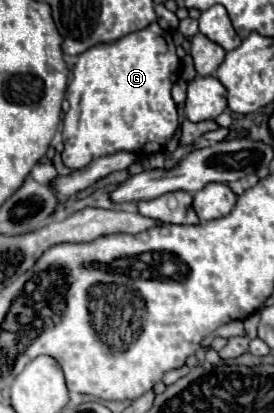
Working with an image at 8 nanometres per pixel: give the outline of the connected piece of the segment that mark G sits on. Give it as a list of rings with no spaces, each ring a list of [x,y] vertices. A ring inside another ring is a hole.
[[[157,22],[147,28],[127,34],[117,42],[99,44],[79,54],[73,66],[73,80],[67,88],[69,110],[63,118],[63,164],[71,170],[85,168],[93,158],[113,154],[119,150],[135,152],[139,156],[149,156],[163,152],[167,140],[175,134],[179,126],[177,106],[171,98],[171,88],[175,82],[175,72],[179,70],[179,58],[175,52],[173,38]]]

